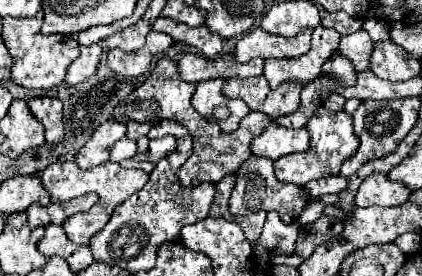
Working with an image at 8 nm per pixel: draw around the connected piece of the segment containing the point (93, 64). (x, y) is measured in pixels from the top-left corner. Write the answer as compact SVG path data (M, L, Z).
M94 43L94 45L88 45L88 47L80 45L80 57L74 63L70 63L64 83L72 87L72 85L82 83L90 75L94 75L102 53L104 53L104 45L102 43Z

